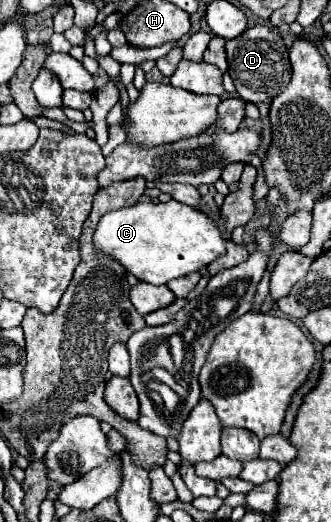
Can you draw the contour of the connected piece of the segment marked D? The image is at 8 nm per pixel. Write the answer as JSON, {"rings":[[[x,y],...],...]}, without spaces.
{"rings":[[[253,26],[245,30],[241,36],[227,40],[227,60],[229,60],[229,76],[235,82],[237,94],[247,102],[265,102],[273,100],[291,78],[291,64],[287,56],[287,46],[277,30],[267,26]]]}

